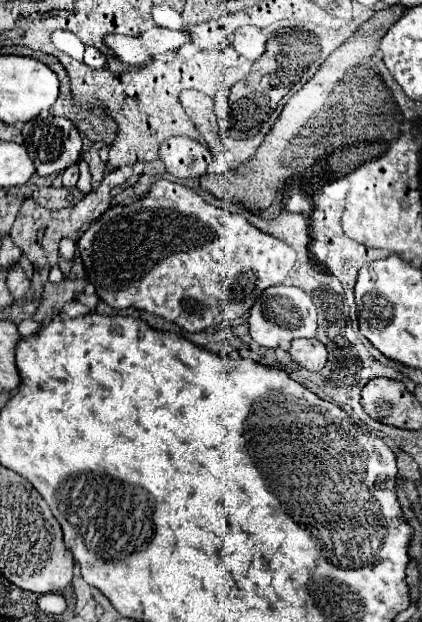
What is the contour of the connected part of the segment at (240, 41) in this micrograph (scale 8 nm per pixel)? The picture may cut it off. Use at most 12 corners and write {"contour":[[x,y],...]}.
{"contour":[[256,26],[236,30],[234,48],[248,60],[264,52],[266,36]]}

